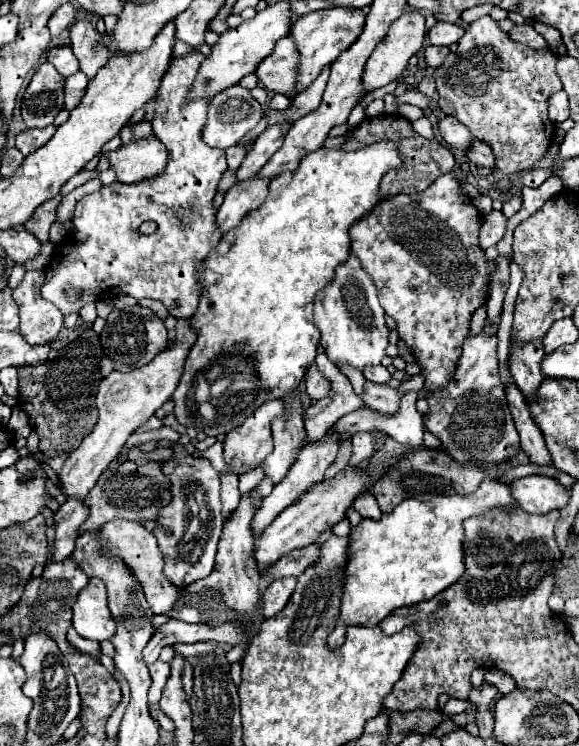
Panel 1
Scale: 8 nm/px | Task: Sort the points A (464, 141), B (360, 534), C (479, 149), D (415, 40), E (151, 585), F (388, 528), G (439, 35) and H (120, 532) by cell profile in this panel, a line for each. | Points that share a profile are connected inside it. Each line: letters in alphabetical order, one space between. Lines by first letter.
A
B F
C
D
E H
G

